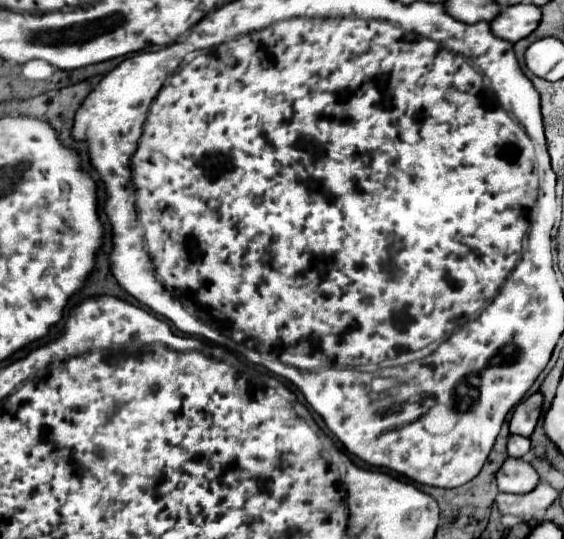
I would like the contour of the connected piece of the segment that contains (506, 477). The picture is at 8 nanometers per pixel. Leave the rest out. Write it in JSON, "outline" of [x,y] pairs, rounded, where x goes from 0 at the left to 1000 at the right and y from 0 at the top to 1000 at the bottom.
{"outline":[[[899,852],[881,878],[881,900],[892,915],[941,915],[956,896],[952,874],[927,852]]]}

